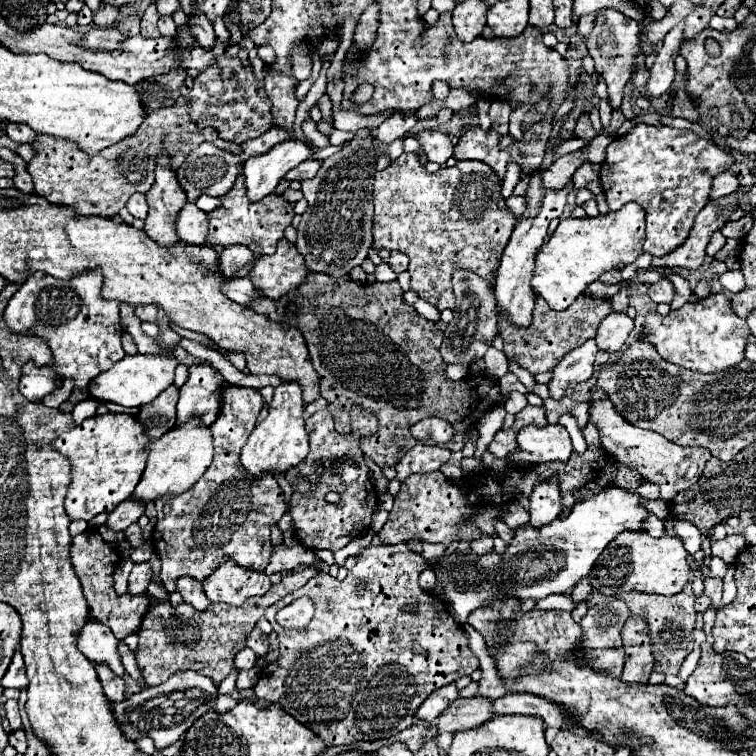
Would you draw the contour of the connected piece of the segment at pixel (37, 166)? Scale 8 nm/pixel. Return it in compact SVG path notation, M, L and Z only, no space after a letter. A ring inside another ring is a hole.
M181 95L171 107L163 107L153 111L147 121L141 125L141 131L133 139L123 139L117 147L107 147L99 155L85 155L77 143L69 139L55 139L51 135L39 135L33 143L37 155L29 163L29 173L35 183L35 193L45 197L49 203L73 207L77 215L99 215L113 217L121 207L127 205L133 193L147 193L155 183L155 161L159 153L165 149L171 157L171 167L177 169L185 155L188 155L199 143L211 141L219 147L229 147L237 151L235 143L223 143L215 131L205 129L197 131L193 121L189 119L185 107L185 95ZM169 129L175 135L169 135Z

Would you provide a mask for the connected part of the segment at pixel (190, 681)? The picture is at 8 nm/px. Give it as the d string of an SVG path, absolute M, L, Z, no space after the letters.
M179 671L157 687L147 687L121 703L113 703L113 713L127 739L135 741L147 735L155 741L157 749L165 749L173 745L203 713L207 713L215 705L215 699L217 685L209 677L197 671Z

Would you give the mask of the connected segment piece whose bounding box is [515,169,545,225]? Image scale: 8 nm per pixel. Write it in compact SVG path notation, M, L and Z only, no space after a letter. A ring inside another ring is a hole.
M537 169L537 171L531 173L531 181L529 181L527 193L525 193L525 197L527 197L527 209L525 209L523 215L519 215L519 217L515 219L515 225L517 225L519 221L523 221L523 219L537 217L537 213L539 213L539 209L541 209L545 187L541 187L541 173L539 173L539 171L541 171L541 169Z

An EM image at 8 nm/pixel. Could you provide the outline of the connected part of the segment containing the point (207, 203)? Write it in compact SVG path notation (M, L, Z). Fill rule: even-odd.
M201 195L201 199L197 199L197 207L199 207L201 211L205 211L205 213L211 213L211 211L217 209L219 205L221 205L221 201L215 199L215 197L209 197L209 195Z

